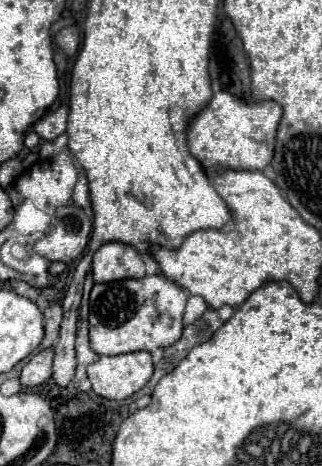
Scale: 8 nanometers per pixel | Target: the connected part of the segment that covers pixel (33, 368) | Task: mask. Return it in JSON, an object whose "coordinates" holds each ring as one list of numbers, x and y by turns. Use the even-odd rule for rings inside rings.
{"coordinates":[[40,350,24,368,20,374,20,384,24,388,34,388,40,386,42,382,46,382,52,374,52,358,54,352,52,350]]}

